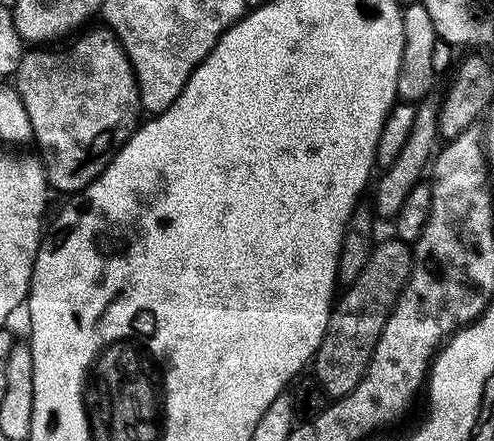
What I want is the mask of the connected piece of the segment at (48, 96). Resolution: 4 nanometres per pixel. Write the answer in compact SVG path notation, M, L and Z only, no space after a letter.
M99 27L84 30L89 32L81 31L75 37L77 40L65 48L36 46L25 51L14 73L14 87L30 117L32 140L40 147L38 156L44 165L48 187L67 194L83 192L90 187L108 168L117 150L136 133L142 123L140 95L130 58L111 28Z

